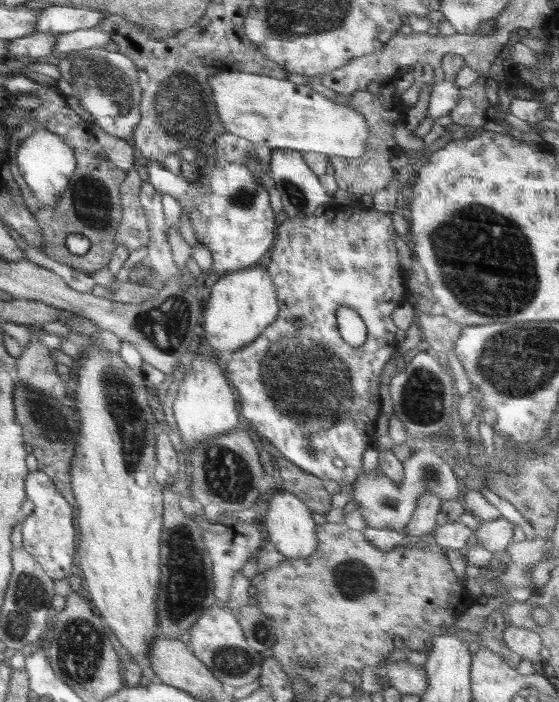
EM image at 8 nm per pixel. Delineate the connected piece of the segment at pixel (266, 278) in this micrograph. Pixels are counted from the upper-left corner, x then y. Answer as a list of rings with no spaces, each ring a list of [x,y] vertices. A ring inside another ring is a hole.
[[[259,261],[252,265],[251,269],[223,274],[211,287],[210,300],[202,312],[200,323],[204,326],[203,336],[217,354],[226,351],[234,353],[245,348],[258,339],[279,316],[277,291],[266,262]]]

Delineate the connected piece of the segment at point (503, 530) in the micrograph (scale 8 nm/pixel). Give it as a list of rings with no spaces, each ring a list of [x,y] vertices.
[[[503,517],[490,521],[480,520],[478,528],[472,533],[476,535],[478,544],[495,553],[505,551],[508,545],[513,542],[514,526],[514,523]]]

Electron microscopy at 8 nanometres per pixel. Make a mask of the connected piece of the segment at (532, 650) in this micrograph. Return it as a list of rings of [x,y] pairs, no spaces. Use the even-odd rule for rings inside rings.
[[[508,625],[503,631],[503,639],[506,645],[518,653],[523,659],[531,661],[536,675],[543,674],[542,659],[540,650],[542,650],[542,637],[530,629],[514,625]]]

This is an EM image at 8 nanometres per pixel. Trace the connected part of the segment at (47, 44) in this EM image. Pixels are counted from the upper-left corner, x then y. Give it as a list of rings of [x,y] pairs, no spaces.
[[[32,32],[29,35],[10,39],[6,59],[29,59],[30,61],[48,60],[52,47],[56,43],[59,34],[44,34]]]

